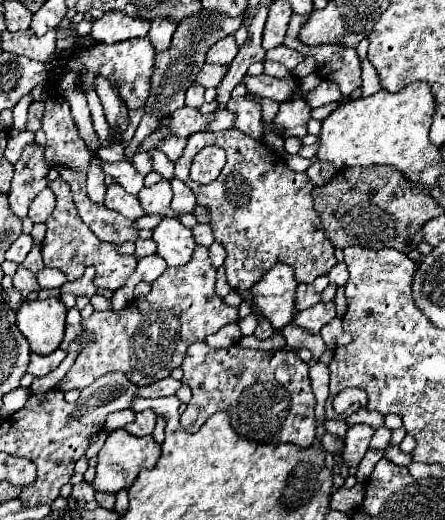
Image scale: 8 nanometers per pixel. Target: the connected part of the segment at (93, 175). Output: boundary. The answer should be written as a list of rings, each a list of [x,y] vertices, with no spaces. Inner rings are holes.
[[[92,155],[90,167],[88,167],[88,197],[90,201],[104,205],[104,195],[106,195],[106,185],[104,185],[104,171],[100,169],[98,157]]]

